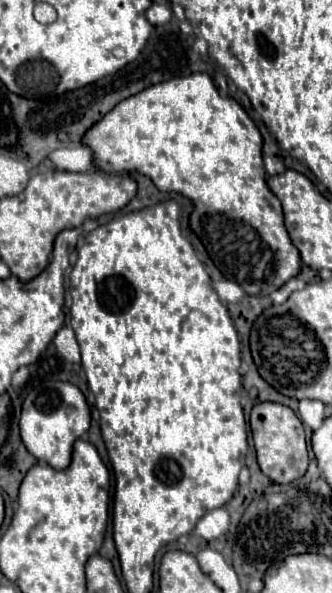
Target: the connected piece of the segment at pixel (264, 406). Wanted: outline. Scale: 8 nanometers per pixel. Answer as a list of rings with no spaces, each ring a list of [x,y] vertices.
[[[262,402],[252,408],[250,428],[254,436],[254,446],[258,454],[260,470],[278,484],[290,484],[306,474],[308,468],[308,448],[304,440],[304,428],[292,408],[276,402]]]

